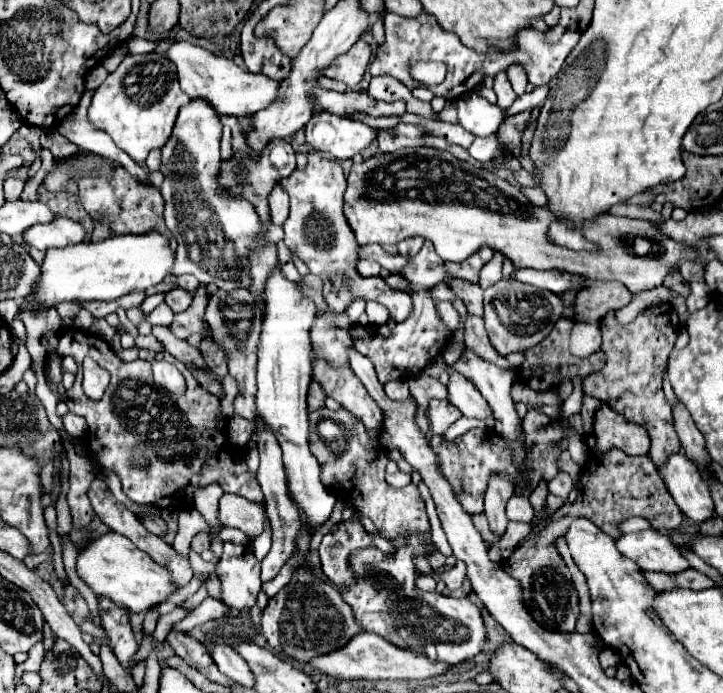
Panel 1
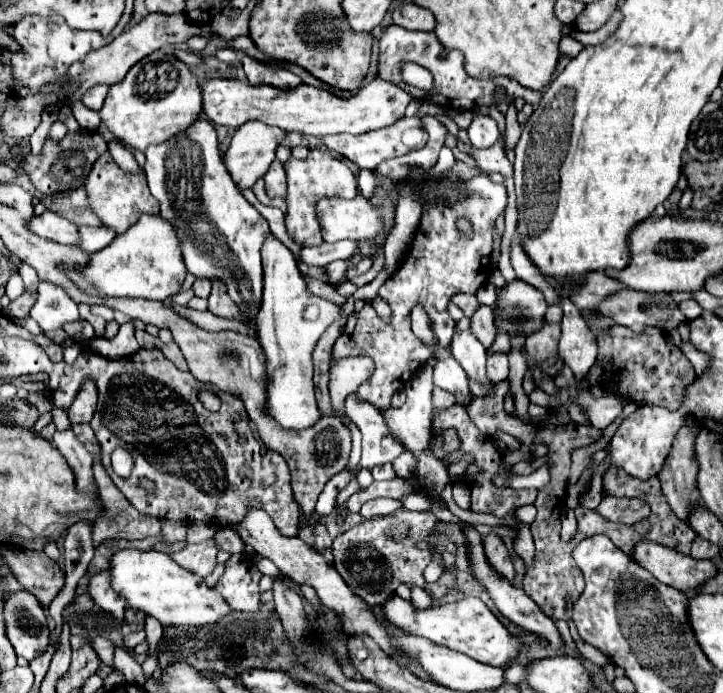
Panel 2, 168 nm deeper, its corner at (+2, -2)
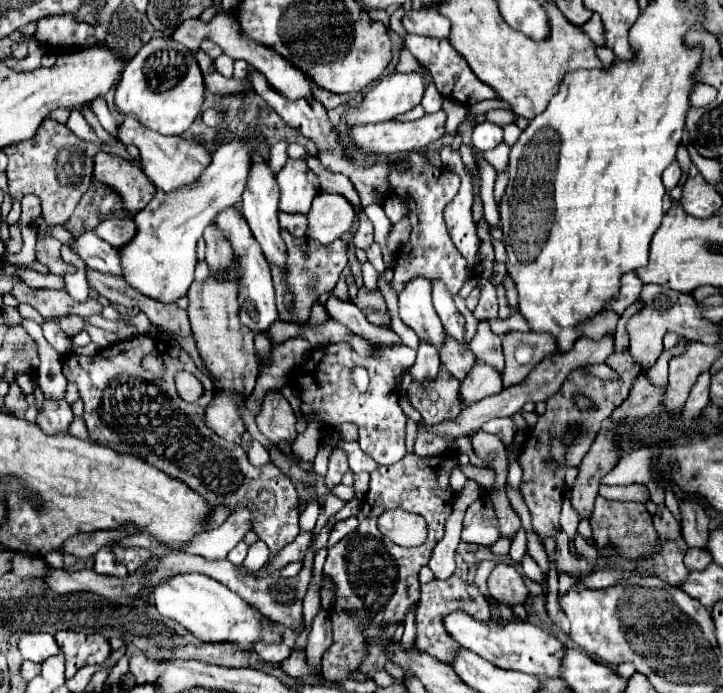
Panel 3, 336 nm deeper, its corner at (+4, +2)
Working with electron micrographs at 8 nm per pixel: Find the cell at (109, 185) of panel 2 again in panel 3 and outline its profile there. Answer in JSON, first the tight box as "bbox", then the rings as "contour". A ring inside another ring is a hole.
{"bbox":[93,152,155,212],"contour":[[[105,152],[95,154],[93,178],[105,182],[115,192],[119,192],[125,202],[125,208],[133,212],[143,210],[143,206],[155,194],[155,186],[147,180],[143,170],[135,162],[127,162]]]}

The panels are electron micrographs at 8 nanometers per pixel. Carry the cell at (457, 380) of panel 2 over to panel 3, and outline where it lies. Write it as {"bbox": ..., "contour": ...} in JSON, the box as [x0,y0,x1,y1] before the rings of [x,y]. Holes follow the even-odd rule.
{"bbox":[399,278,445,346],"contour":[[[413,278],[399,292],[399,318],[405,326],[413,328],[419,338],[427,338],[427,342],[435,342],[435,346],[443,346],[445,330],[435,314],[431,302],[431,282],[427,278]]]}

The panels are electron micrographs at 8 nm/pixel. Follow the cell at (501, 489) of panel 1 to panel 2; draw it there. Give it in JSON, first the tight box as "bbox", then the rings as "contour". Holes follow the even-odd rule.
{"bbox":[483,532,515,580],"contour":[[[491,532],[491,534],[485,536],[483,544],[485,544],[485,554],[489,558],[489,564],[493,568],[497,568],[501,576],[505,576],[507,580],[513,580],[515,570],[513,570],[513,564],[511,564],[511,558],[509,558],[505,542],[497,534]]]}

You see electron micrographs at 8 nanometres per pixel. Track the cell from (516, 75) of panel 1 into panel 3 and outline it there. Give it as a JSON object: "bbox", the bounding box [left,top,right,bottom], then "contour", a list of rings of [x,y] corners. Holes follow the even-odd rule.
{"bbox":[483,142,510,174],"contour":[[[501,142],[493,150],[484,152],[483,155],[499,174],[508,168],[509,152],[510,147],[505,142]]]}

